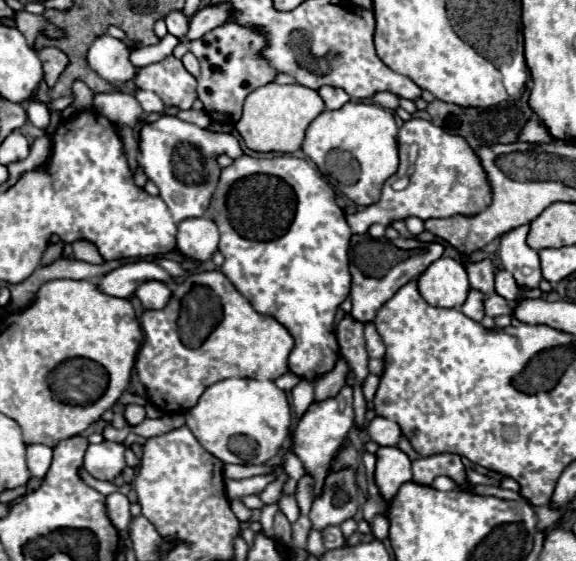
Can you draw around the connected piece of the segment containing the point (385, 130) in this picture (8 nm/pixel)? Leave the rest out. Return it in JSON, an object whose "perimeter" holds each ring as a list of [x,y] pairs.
{"perimeter":[[[349,101],[335,111],[325,109],[309,125],[301,149],[327,177],[331,187],[343,191],[357,205],[375,205],[383,183],[395,175],[399,165],[397,123],[393,113],[377,103]]]}

